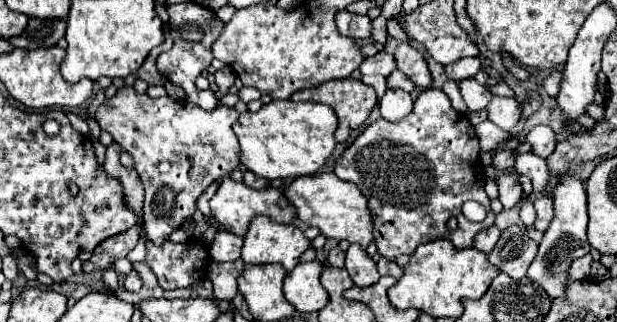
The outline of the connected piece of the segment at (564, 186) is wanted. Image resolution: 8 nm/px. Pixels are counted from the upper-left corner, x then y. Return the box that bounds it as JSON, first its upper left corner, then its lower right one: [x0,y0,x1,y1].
[527,176,589,298]

